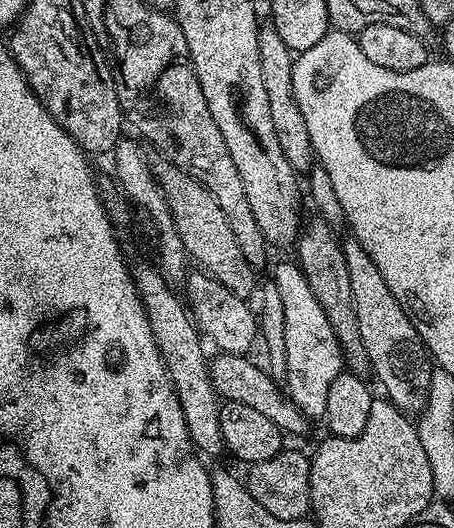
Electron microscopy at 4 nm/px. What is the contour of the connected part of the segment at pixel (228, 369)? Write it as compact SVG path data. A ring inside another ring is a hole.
M219 353L215 357L212 356L209 366L211 382L216 393L223 401L245 403L245 407L253 407L260 415L273 419L273 423L283 434L291 436L292 433L295 437L301 436L309 425L309 418L300 411L297 403L291 401L280 384L267 374L266 368L262 364L254 365L251 359L247 355L238 357L232 353Z

